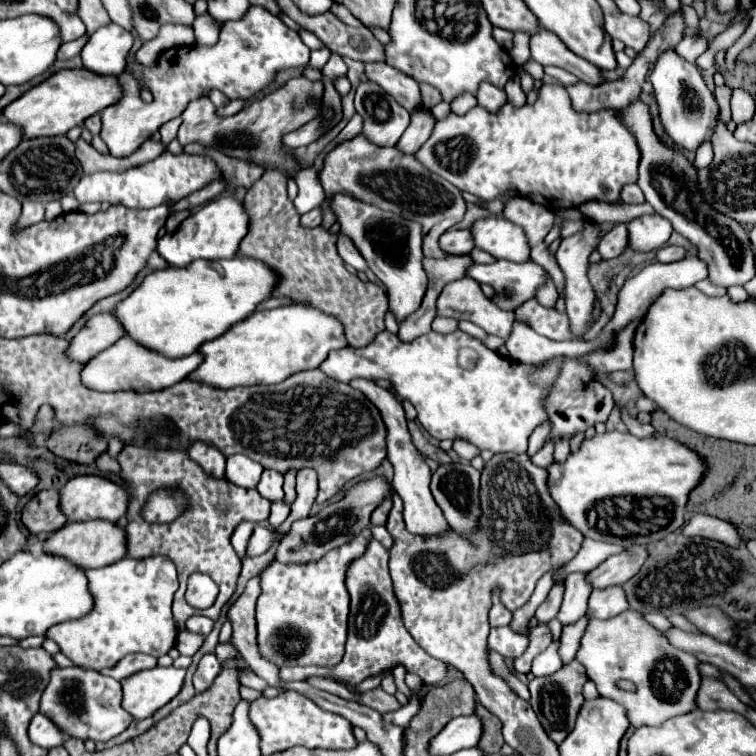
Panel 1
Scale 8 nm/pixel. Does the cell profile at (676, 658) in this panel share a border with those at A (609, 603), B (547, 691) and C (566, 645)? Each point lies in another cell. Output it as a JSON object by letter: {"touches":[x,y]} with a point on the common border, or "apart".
{"A":{"touches":[610,617]},"B":{"touches":[583,667]},"C":{"touches":[581,638]}}

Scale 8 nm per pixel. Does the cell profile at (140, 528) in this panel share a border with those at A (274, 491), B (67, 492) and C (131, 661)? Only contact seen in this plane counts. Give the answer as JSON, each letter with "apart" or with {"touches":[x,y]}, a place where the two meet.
{"A":{"touches":[261,495]},"B":{"touches":[129,495]},"C":"apart"}

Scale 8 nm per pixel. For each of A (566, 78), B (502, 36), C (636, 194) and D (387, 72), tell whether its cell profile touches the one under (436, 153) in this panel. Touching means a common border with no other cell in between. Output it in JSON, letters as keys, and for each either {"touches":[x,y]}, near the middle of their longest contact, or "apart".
{"A":{"touches":[559,82]},"B":"apart","C":{"touches":[623,186]},"D":"apart"}

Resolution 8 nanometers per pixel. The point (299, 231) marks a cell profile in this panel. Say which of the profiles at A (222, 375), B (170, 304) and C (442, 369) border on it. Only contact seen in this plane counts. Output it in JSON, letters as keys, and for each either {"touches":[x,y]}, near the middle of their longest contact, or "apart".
{"A":{"touches":[327,313]},"B":{"touches":[268,266]},"C":{"touches":[368,343]}}

